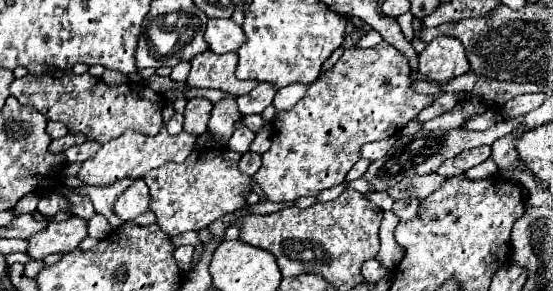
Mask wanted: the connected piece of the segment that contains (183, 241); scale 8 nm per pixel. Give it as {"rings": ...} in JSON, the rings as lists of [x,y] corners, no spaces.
{"rings":[[[178,233],[178,235],[174,235],[174,237],[170,237],[170,241],[172,243],[176,243],[176,245],[194,245],[196,247],[196,253],[194,253],[194,261],[192,261],[192,267],[194,267],[194,263],[198,261],[198,255],[200,255],[200,251],[202,251],[202,241],[198,239],[198,233]]]}

